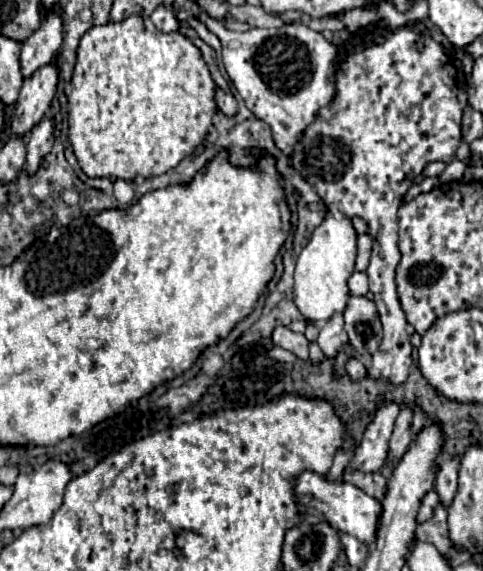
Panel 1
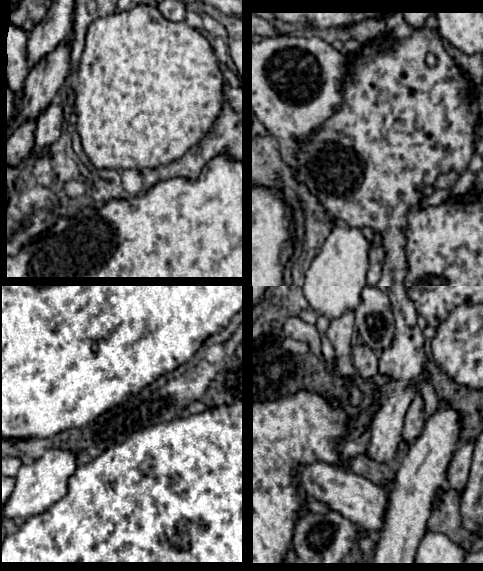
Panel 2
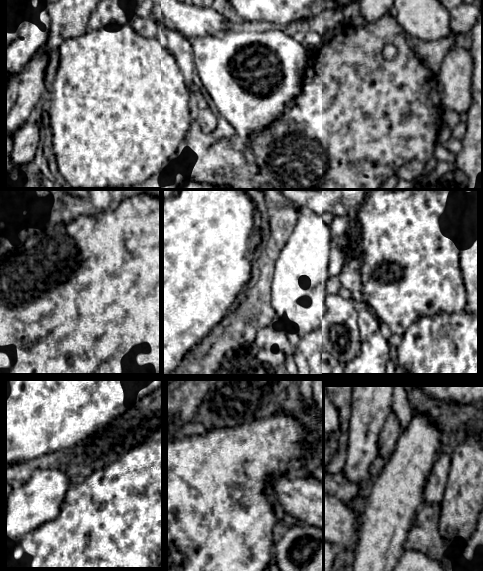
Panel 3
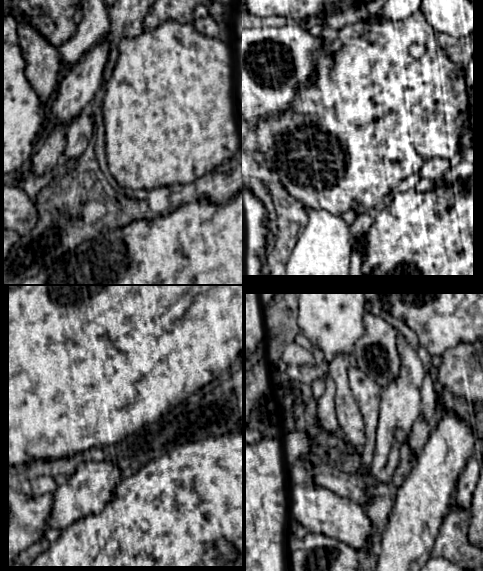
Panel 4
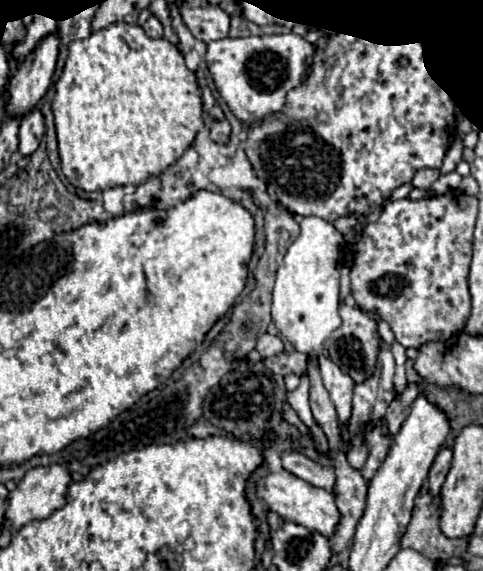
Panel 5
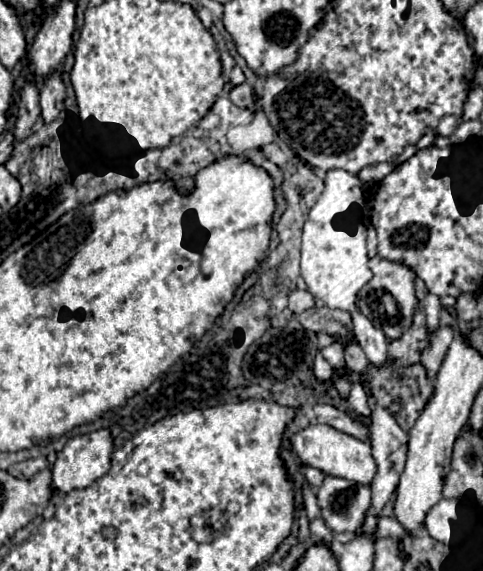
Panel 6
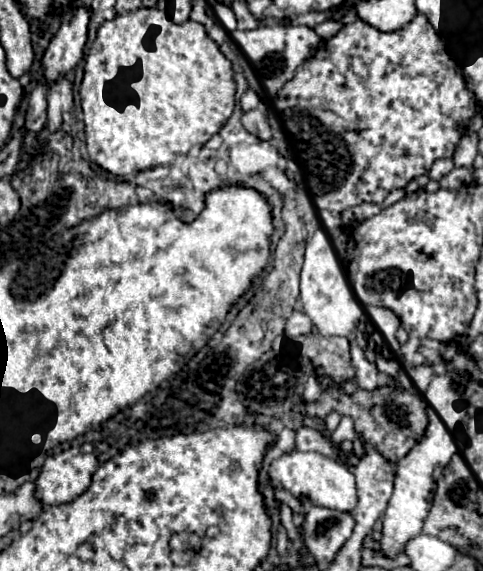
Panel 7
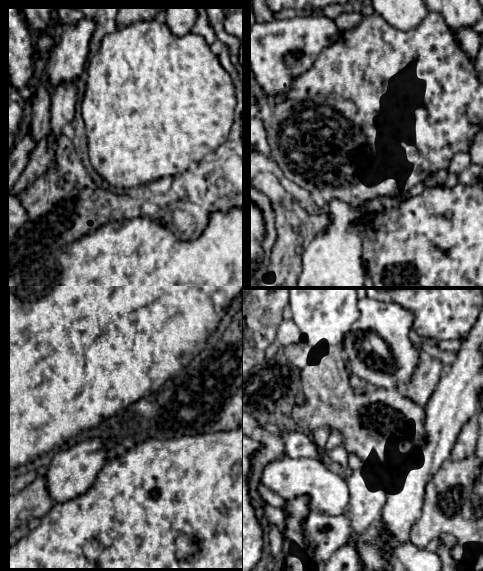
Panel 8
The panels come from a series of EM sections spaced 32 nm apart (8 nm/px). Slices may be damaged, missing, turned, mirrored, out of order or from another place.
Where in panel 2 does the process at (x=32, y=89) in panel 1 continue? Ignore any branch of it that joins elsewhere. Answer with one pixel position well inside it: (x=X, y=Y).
(x=42, y=84)

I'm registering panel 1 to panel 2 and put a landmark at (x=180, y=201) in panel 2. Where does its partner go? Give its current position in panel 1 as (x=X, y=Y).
(x=174, y=210)

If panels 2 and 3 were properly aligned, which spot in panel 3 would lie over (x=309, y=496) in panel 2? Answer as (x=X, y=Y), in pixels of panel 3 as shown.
(x=289, y=513)

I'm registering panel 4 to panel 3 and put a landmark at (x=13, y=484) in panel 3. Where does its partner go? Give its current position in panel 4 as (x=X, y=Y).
(x=57, y=478)

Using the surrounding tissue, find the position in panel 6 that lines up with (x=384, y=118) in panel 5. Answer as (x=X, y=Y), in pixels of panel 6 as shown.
(x=402, y=68)

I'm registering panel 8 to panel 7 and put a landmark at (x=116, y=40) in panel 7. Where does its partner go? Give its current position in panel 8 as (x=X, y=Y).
(x=117, y=53)

